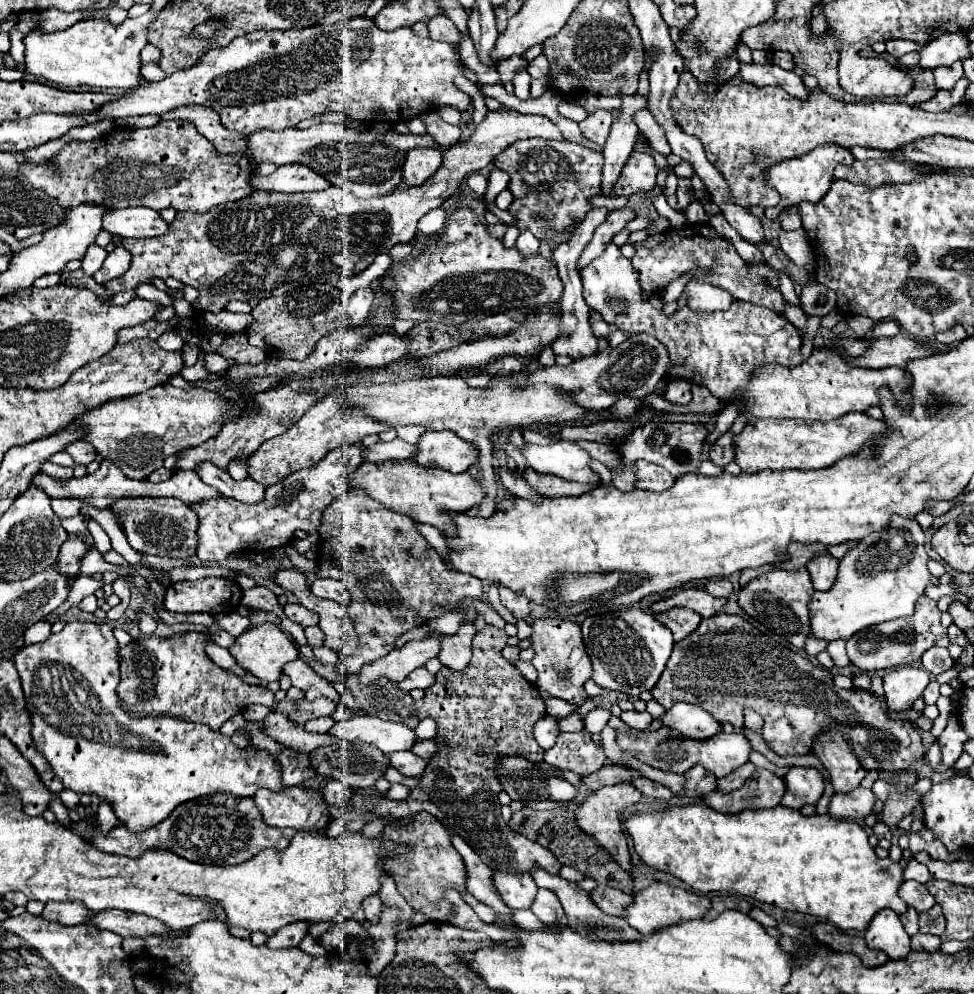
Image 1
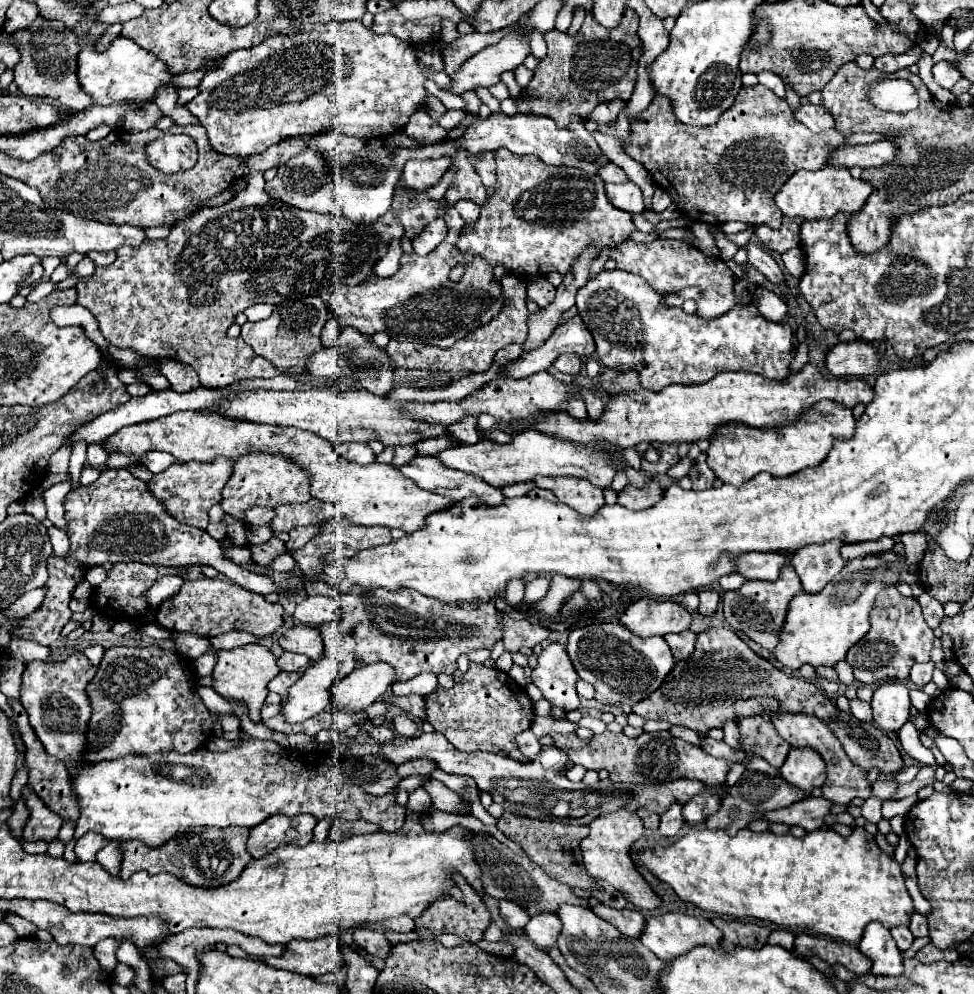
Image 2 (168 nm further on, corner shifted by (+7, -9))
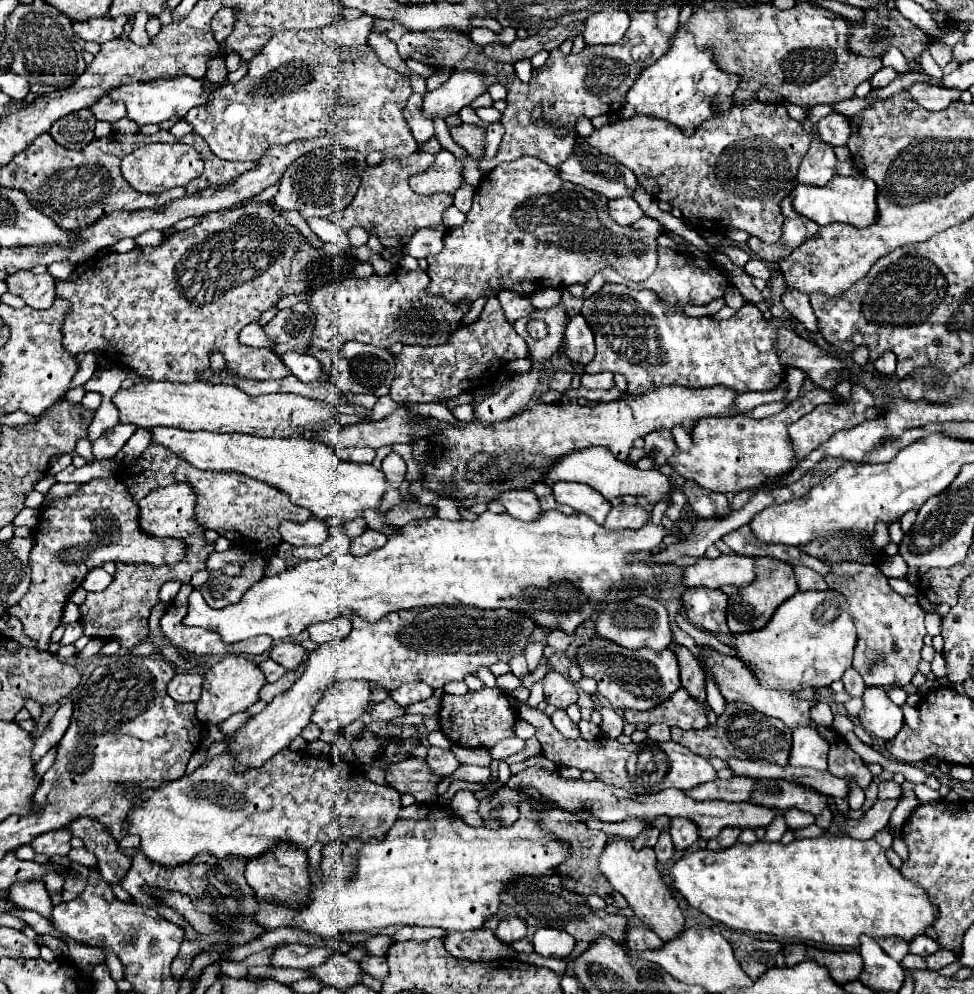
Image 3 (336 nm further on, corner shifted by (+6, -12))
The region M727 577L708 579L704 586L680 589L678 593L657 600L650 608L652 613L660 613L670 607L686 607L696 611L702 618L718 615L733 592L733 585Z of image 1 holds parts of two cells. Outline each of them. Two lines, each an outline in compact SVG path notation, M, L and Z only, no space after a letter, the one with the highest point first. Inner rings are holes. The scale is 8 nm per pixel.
M717 577L708 579L707 583L702 586L704 590L717 598L729 598L733 592L733 585L727 577Z
M699 586L680 589L678 593L667 596L663 600L657 600L650 608L652 613L660 613L670 607L686 607L696 611L702 618L718 615L726 605L728 598L717 598Z

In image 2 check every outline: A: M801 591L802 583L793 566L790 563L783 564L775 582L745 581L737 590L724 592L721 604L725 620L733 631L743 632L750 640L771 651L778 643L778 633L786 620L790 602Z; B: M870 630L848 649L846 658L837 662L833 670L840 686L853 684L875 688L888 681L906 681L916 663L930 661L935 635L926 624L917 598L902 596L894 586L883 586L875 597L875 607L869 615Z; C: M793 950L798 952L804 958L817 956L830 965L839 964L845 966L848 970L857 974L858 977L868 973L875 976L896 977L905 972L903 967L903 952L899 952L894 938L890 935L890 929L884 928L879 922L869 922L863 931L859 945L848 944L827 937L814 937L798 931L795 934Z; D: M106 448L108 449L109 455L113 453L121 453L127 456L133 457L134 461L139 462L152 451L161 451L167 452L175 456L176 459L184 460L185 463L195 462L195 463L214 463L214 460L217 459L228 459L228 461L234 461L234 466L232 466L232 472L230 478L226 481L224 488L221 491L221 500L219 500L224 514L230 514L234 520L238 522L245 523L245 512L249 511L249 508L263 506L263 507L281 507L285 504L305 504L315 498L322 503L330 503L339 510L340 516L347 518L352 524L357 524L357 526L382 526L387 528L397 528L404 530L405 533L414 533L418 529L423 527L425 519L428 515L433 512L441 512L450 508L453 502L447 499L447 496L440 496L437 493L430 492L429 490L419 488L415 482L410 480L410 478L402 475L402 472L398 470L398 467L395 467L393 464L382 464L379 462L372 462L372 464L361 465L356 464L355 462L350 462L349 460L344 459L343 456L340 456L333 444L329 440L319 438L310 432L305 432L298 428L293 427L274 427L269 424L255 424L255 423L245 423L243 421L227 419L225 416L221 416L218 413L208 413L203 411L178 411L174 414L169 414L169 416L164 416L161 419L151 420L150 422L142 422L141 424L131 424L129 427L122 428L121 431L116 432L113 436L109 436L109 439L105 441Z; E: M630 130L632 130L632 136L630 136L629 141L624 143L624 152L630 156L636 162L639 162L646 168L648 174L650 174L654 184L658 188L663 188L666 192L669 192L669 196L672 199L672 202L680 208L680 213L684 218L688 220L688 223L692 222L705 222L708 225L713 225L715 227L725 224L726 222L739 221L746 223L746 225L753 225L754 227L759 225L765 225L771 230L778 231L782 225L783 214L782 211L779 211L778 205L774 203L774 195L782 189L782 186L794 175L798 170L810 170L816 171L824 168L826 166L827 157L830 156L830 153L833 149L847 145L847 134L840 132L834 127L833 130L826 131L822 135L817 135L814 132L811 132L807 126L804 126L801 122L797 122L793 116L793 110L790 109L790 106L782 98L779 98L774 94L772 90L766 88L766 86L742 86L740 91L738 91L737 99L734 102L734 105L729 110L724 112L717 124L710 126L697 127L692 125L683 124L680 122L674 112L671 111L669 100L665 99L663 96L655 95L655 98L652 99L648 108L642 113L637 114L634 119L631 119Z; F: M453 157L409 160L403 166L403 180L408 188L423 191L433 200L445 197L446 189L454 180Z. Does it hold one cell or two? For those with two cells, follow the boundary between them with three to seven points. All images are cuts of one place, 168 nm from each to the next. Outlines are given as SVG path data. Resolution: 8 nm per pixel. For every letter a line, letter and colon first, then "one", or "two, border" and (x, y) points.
A: one
B: two, border (845, 658), (845, 661), (852, 669), (852, 675), (856, 683)
C: two, border (857, 945), (859, 950), (870, 961), (870, 972)
D: two, border (234, 461), (251, 453), (286, 456), (306, 472), (311, 497)
E: one
F: two, border (452, 164), (437, 183), (422, 190)

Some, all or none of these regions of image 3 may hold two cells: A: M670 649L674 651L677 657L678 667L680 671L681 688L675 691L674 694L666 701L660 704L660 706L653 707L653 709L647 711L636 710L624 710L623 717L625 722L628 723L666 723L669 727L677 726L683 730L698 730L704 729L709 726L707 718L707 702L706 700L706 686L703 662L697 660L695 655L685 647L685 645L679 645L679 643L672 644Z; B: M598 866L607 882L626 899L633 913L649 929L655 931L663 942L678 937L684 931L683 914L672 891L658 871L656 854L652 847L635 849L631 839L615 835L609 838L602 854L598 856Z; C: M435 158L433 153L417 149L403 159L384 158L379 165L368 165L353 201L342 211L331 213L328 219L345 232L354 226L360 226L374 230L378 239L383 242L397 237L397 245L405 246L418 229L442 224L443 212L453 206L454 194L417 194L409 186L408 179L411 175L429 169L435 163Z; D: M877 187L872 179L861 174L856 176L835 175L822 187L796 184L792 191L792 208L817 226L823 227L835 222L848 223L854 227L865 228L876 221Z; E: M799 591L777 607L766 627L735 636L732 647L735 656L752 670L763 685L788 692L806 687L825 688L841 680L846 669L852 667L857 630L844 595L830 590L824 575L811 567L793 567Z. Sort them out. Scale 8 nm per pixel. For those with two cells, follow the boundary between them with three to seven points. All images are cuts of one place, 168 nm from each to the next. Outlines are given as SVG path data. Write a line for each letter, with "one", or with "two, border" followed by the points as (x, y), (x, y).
A: two, border (682, 685), (692, 697), (700, 702), (705, 702)
B: one
C: one
D: one
E: two, border (828, 588), (824, 590), (799, 590)

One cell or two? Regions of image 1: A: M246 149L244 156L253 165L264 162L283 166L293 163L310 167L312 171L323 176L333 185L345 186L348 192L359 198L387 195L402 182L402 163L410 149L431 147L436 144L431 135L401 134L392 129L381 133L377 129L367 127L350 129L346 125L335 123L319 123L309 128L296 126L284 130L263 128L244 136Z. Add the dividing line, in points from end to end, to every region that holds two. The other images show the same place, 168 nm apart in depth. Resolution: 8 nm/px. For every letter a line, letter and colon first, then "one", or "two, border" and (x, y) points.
A: one

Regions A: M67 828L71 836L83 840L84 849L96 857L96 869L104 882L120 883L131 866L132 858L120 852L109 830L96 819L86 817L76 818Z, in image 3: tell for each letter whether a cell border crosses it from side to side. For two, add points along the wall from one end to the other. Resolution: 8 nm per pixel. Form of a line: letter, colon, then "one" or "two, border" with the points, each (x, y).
A: one

